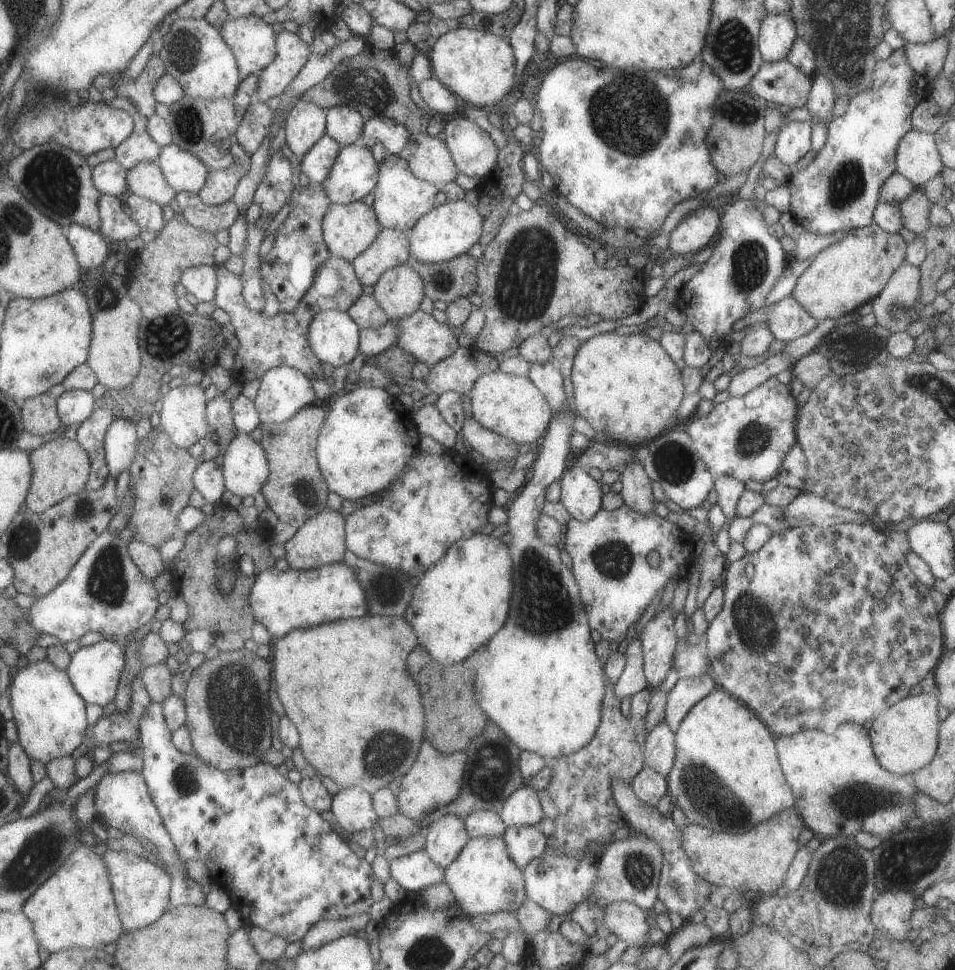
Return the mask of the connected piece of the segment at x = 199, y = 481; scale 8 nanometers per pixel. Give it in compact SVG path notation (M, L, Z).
M220 459L202 461L194 474L195 486L206 502L215 505L228 490L223 462Z

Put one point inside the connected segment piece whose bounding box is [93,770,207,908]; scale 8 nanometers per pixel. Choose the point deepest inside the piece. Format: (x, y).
(123, 801)

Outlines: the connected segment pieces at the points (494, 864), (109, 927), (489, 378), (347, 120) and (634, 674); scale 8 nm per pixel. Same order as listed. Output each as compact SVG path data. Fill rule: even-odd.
M502 837L470 838L444 870L444 881L451 889L454 902L470 917L515 912L526 899L522 871L509 858Z
M82 843L71 858L25 903L24 913L33 921L41 946L56 953L81 947L102 950L125 934L109 867L102 851Z
M499 370L482 374L469 392L472 418L484 429L515 441L516 444L538 442L546 432L552 416L541 391L526 376L505 374Z
M352 106L329 107L324 134L344 147L359 142L363 125L363 117Z
M638 638L631 639L622 652L624 667L621 676L613 685L613 694L619 702L622 698L629 697L638 690L647 688L644 672L642 669L642 650Z

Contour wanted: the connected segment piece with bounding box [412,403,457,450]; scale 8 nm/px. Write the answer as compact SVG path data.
M433 403L423 405L413 411L412 419L420 436L431 436L433 440L436 440L448 450L452 449L457 432L443 420L438 408Z

